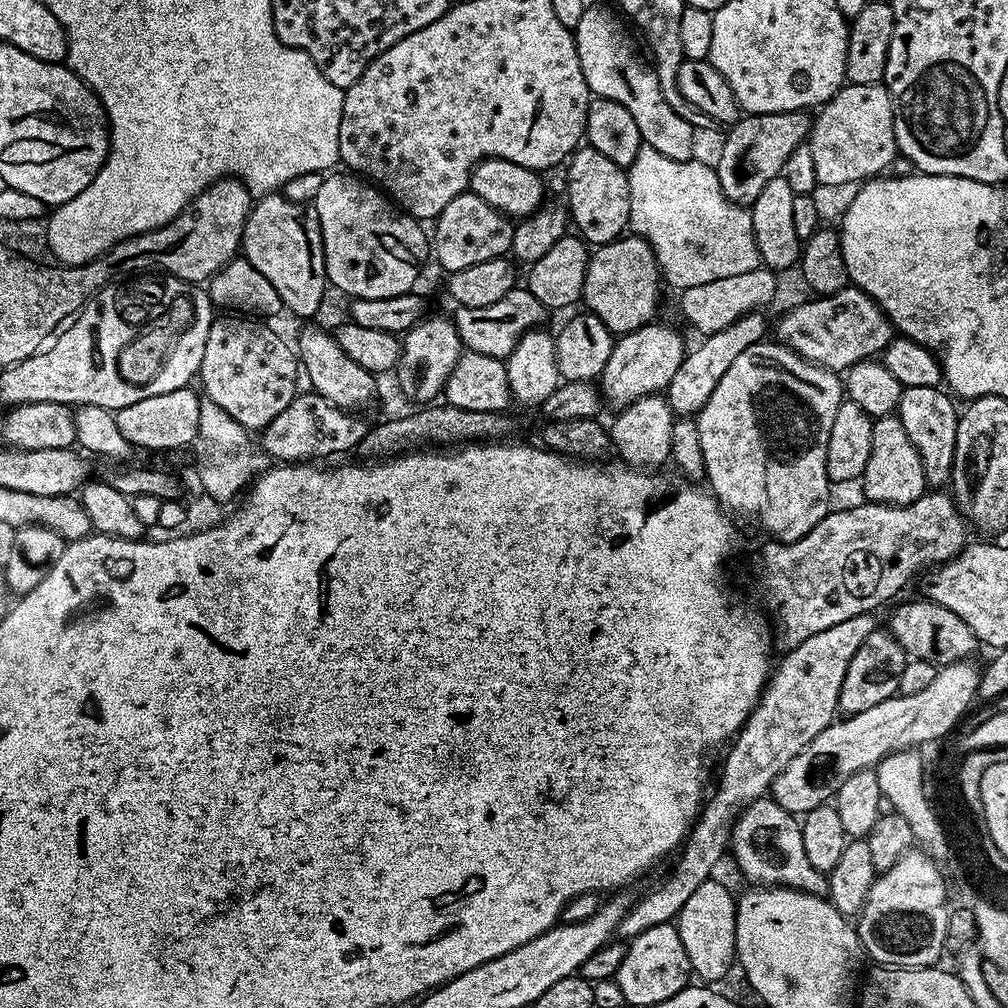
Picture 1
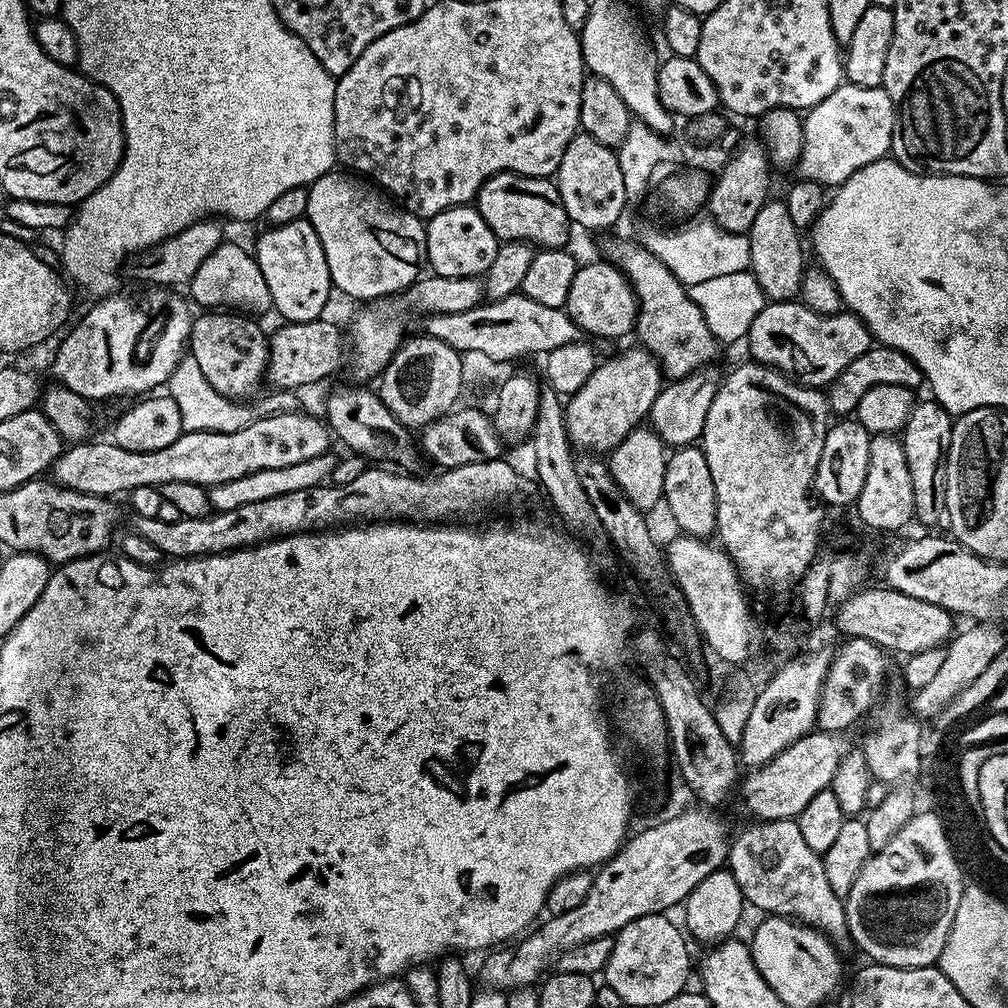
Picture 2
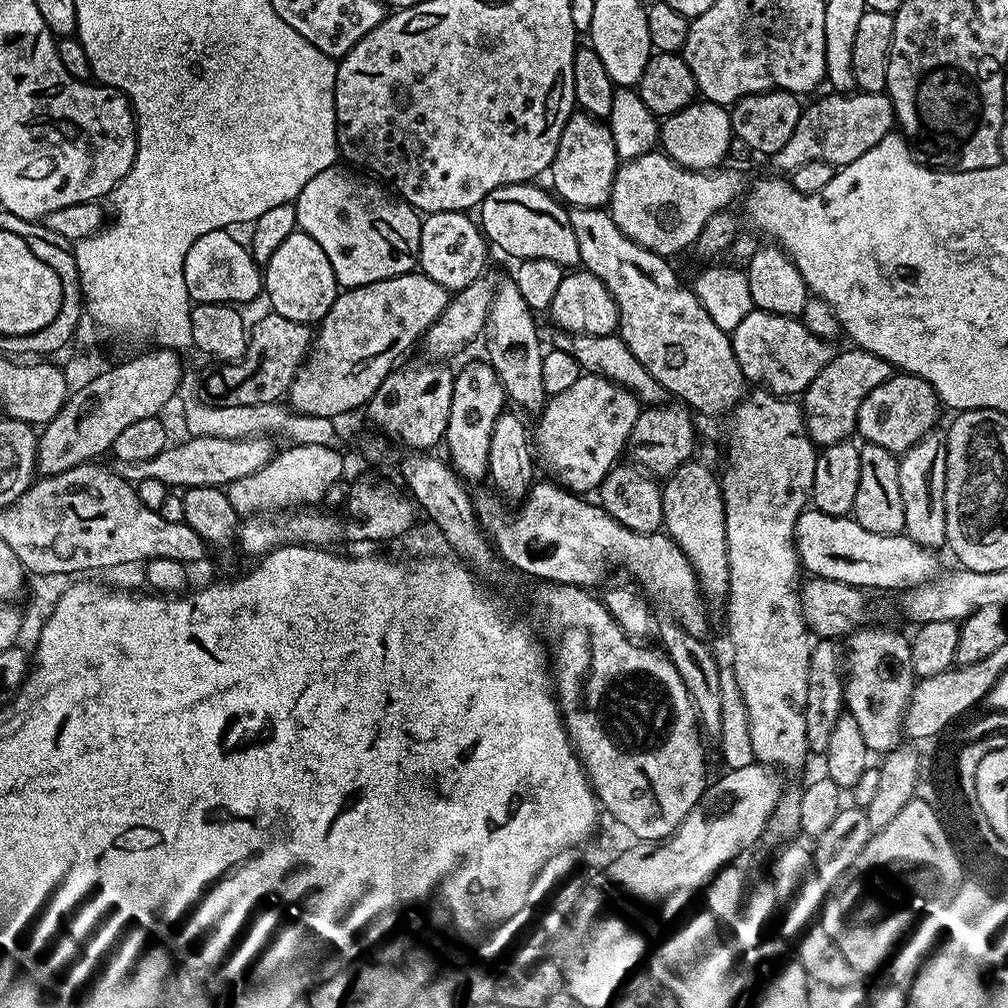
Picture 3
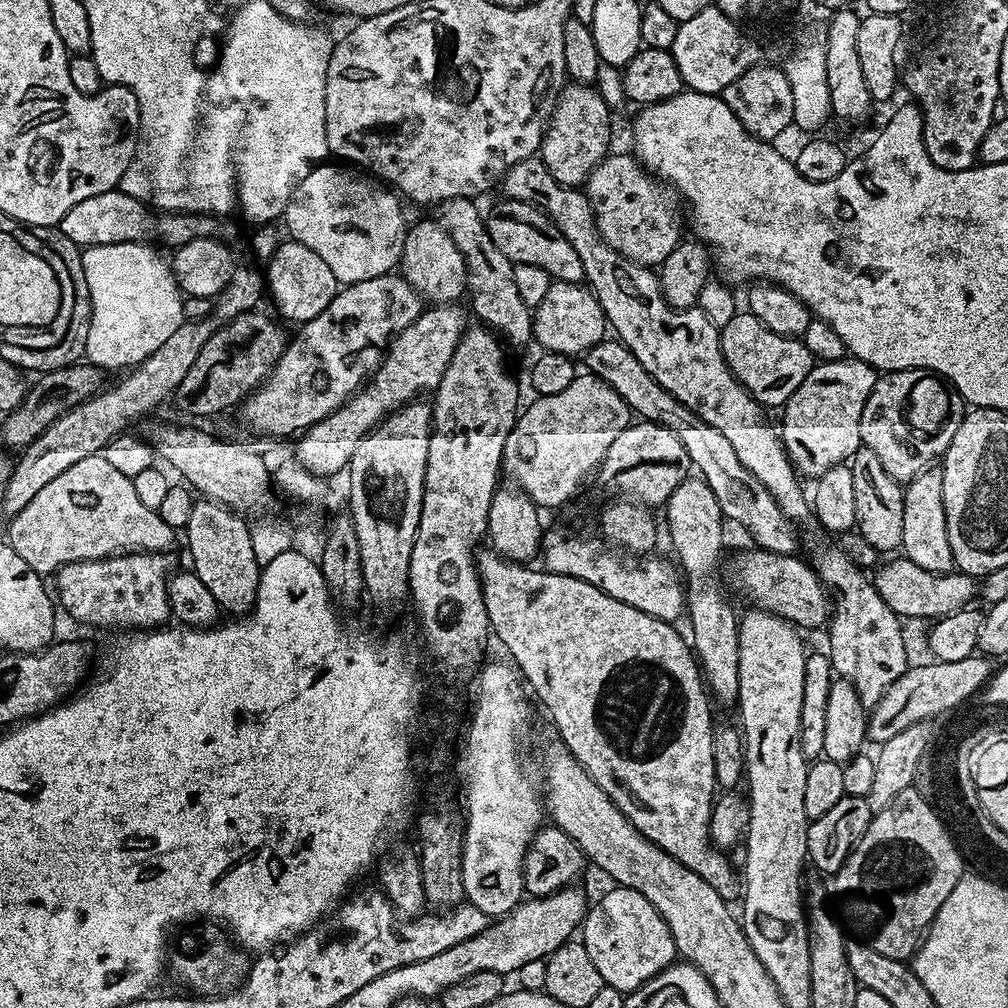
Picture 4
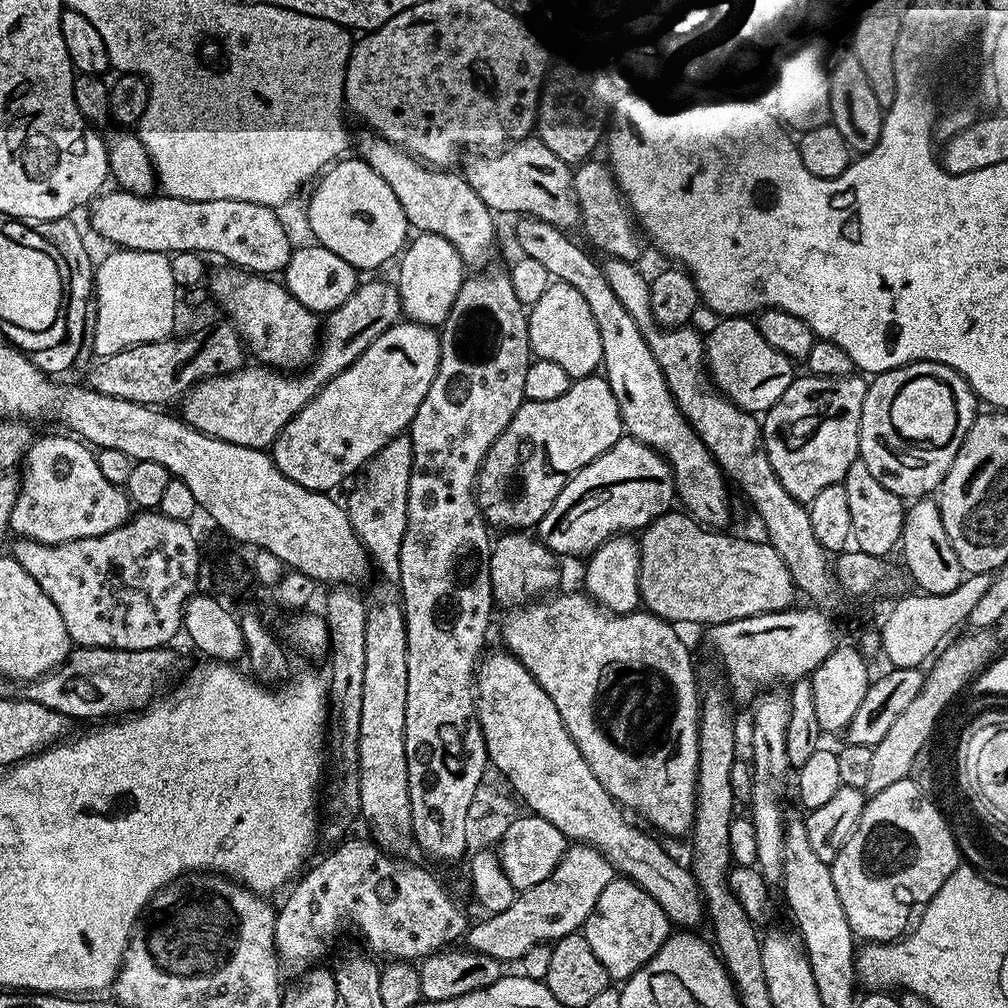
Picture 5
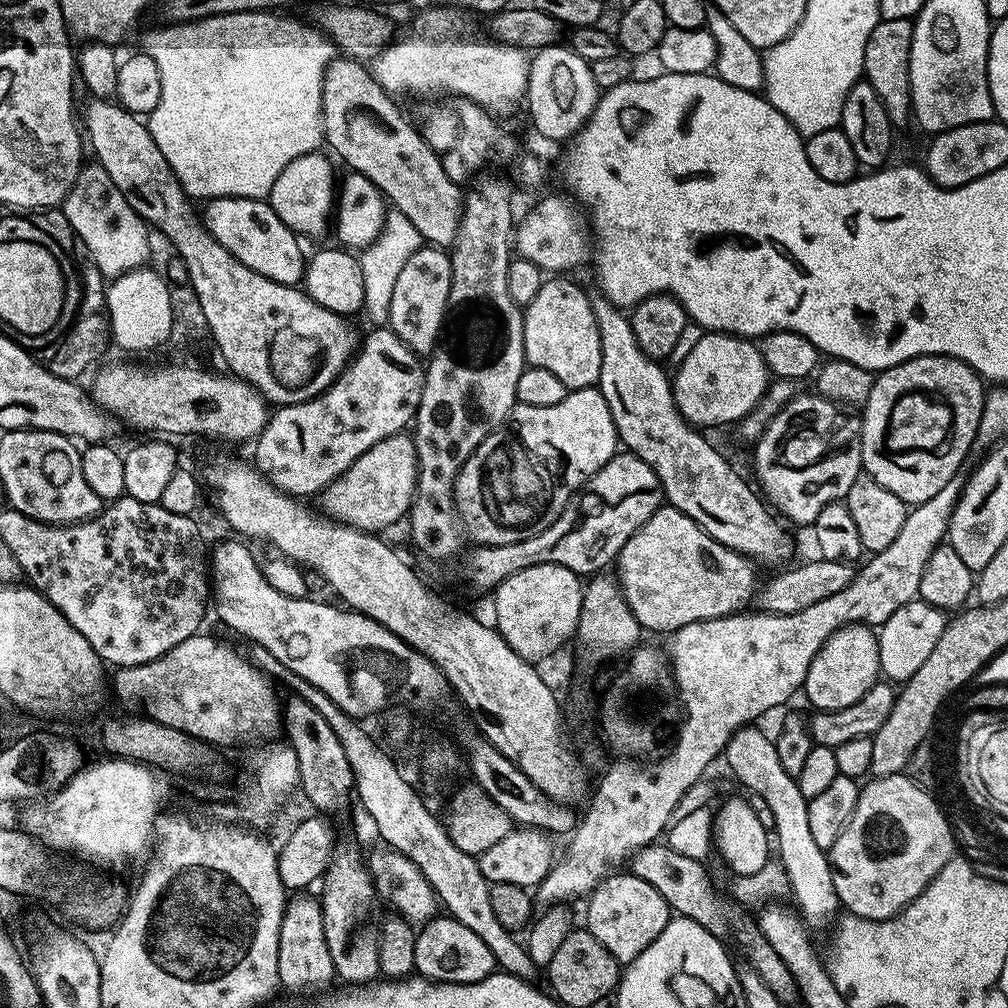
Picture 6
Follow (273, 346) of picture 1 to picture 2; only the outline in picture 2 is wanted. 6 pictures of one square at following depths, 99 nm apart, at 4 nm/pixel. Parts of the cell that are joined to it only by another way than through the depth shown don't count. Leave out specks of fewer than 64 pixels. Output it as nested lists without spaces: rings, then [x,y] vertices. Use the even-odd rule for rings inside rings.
[[[204,310],[192,321],[190,354],[198,362],[202,374],[206,374],[206,382],[210,382],[218,394],[231,400],[243,401],[251,397],[251,392],[259,386],[260,380],[262,384],[268,370],[269,337],[266,332],[264,336],[254,321],[232,310]]]

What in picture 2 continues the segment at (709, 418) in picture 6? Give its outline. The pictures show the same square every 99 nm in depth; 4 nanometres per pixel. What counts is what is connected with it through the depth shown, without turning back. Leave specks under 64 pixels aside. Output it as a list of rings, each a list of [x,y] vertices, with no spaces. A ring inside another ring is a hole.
[[[791,299],[766,303],[750,324],[746,344],[749,354],[752,355],[749,357],[755,363],[768,364],[784,375],[791,376],[793,380],[808,385],[809,388],[823,389],[831,385],[832,381],[838,378],[838,374],[842,374],[842,370],[846,370],[846,366],[854,362],[854,358],[862,358],[862,354],[866,354],[866,350],[873,347],[874,341],[864,321],[852,312],[841,310],[834,314],[818,314]]]

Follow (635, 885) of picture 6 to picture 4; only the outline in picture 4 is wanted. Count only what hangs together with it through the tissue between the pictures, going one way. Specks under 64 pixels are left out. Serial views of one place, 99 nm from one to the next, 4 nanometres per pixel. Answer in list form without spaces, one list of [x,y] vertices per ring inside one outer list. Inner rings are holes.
[[[612,886],[597,904],[595,901],[589,907],[582,925],[582,942],[605,985],[619,994],[641,988],[678,956],[676,943],[662,914],[658,914],[655,906],[633,888]]]

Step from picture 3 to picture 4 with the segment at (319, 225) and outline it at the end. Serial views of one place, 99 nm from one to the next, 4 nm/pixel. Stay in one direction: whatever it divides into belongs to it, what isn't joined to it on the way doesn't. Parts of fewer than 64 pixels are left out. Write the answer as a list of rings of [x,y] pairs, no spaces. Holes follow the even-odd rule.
[[[325,162],[317,164],[296,188],[296,194],[288,203],[286,221],[299,243],[310,246],[336,275],[341,285],[362,282],[366,278],[378,278],[389,275],[392,268],[404,258],[404,247],[408,242],[410,219],[404,213],[401,197],[395,191],[382,186],[379,179],[365,174],[359,167],[345,166],[343,163]]]

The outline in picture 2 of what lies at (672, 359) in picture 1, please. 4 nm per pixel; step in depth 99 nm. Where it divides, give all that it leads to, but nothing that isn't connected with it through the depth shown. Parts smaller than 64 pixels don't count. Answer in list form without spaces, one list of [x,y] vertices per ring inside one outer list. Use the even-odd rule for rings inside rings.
[[[633,346],[609,360],[601,359],[594,374],[586,378],[586,386],[567,397],[564,421],[569,440],[576,446],[581,444],[584,450],[611,453],[620,445],[622,438],[626,438],[626,434],[649,419],[654,398],[658,398],[661,387],[660,363],[645,348]]]

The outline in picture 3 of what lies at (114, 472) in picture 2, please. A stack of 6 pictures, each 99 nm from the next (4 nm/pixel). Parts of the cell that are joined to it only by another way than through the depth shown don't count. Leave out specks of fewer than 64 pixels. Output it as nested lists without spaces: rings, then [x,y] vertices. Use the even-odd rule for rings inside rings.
[[[193,436],[184,438],[181,444],[175,444],[164,448],[162,454],[146,462],[120,464],[119,476],[129,482],[158,478],[158,482],[168,485],[172,490],[185,490],[192,487],[219,488],[229,486],[235,480],[246,478],[247,475],[262,470],[274,455],[273,441],[266,436],[247,436],[241,440]]]

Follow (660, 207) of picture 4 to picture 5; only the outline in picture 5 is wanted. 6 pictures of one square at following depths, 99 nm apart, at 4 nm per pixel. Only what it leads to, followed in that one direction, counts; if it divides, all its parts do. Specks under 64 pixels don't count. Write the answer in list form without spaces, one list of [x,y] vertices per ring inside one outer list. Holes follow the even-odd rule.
[[[589,158],[572,173],[572,196],[580,211],[579,227],[584,228],[584,236],[605,257],[614,260],[639,261],[642,236],[628,207],[612,169],[603,159]]]

